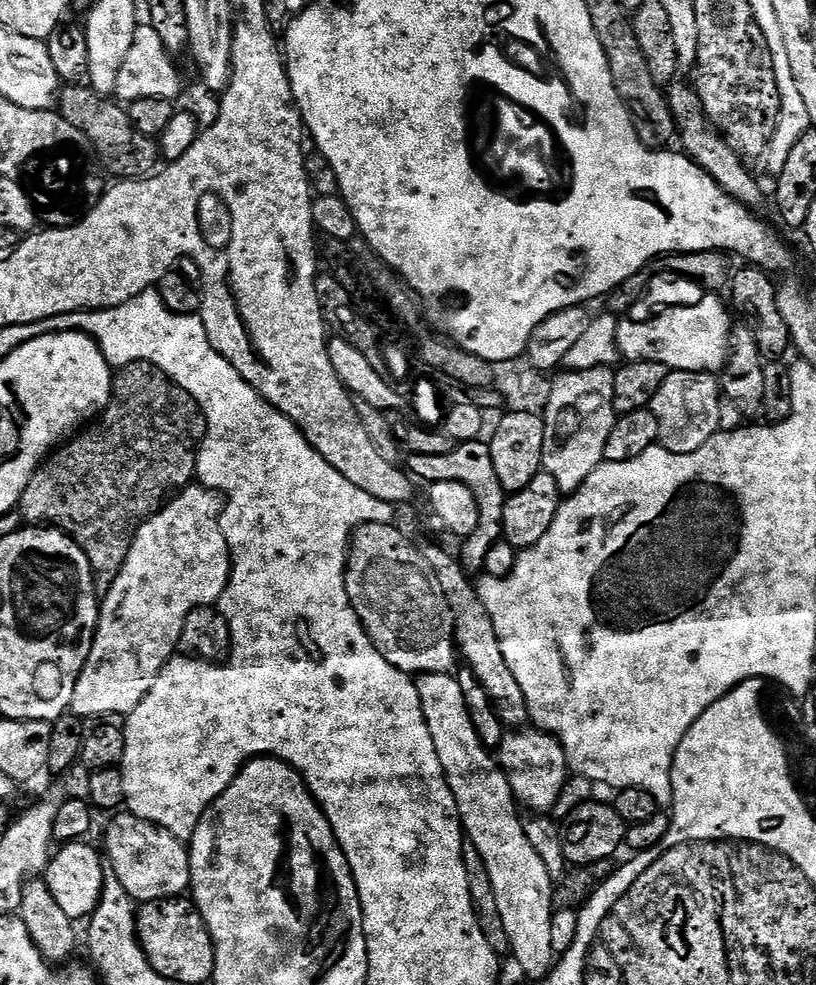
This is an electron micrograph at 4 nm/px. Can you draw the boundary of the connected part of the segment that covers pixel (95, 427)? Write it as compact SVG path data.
M139 360L133 364L127 364L126 367L119 369L119 371L113 375L112 400L108 403L107 408L100 413L98 419L95 422L89 423L79 434L73 435L63 446L57 447L55 451L45 459L44 463L36 469L36 472L30 478L30 482L26 486L26 490L22 494L22 498L18 505L18 511L29 525L51 526L65 532L67 536L80 547L82 554L86 554L86 558L92 567L92 577L96 583L97 593L103 594L108 592L110 586L114 586L118 574L122 574L122 566L130 554L130 546L132 545L132 539L136 536L136 531L138 531L144 522L150 519L154 513L160 511L169 493L175 494L179 492L181 488L187 488L193 483L196 474L196 459L200 453L200 444L204 441L204 436L207 432L208 423L206 422L204 412L201 410L199 402L197 402L189 392L182 390L182 386L178 386L167 374L162 370L158 370L158 366L154 366L150 362Z

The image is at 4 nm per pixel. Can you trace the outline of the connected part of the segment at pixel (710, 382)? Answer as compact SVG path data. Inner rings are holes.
M669 371L666 382L658 386L650 410L658 420L659 447L674 454L690 454L719 432L718 400L722 395L717 377L711 372Z

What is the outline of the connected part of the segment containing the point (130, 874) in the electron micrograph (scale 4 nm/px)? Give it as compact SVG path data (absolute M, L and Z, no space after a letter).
M131 814L120 815L115 817L117 820L109 826L104 836L103 851L110 870L118 882L126 886L126 894L130 894L137 902L168 900L171 896L183 897L192 882L185 841L174 838L165 828L151 824L149 820Z

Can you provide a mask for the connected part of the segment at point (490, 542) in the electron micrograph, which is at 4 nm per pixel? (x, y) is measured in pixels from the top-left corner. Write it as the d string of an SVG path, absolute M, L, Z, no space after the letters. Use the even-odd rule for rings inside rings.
M483 439L466 440L457 443L446 454L411 454L407 459L407 471L417 481L425 480L429 485L434 482L462 482L462 486L476 495L478 526L474 526L474 534L463 537L464 549L458 552L458 556L465 569L482 567L487 562L492 547L501 543L504 535L504 507L508 501L502 482L498 482L498 474L494 471L491 447Z

